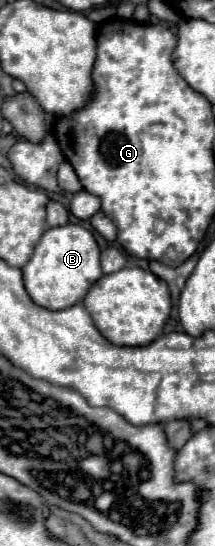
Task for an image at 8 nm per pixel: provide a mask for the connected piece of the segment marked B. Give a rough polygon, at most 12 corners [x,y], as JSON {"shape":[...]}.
{"shape":[[79,224],[49,228],[23,266],[25,290],[69,308],[103,276]]}

